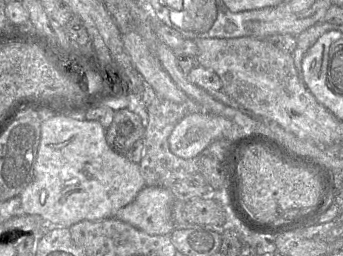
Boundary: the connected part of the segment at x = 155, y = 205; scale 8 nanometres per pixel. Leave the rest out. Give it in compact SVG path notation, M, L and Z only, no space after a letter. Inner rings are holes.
M145 186L114 218L149 235L170 235L175 229L172 217L174 196L168 188Z

